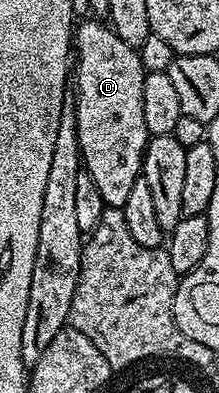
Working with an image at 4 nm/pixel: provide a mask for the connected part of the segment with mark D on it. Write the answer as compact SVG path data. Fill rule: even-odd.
M101 20L89 21L93 22L85 22L82 26L80 23L75 30L75 120L81 164L84 173L91 176L97 194L105 201L106 207L124 208L135 180L142 177L145 146L151 137L143 121L143 80L147 71L141 62L140 53L134 47L123 44L112 26Z

